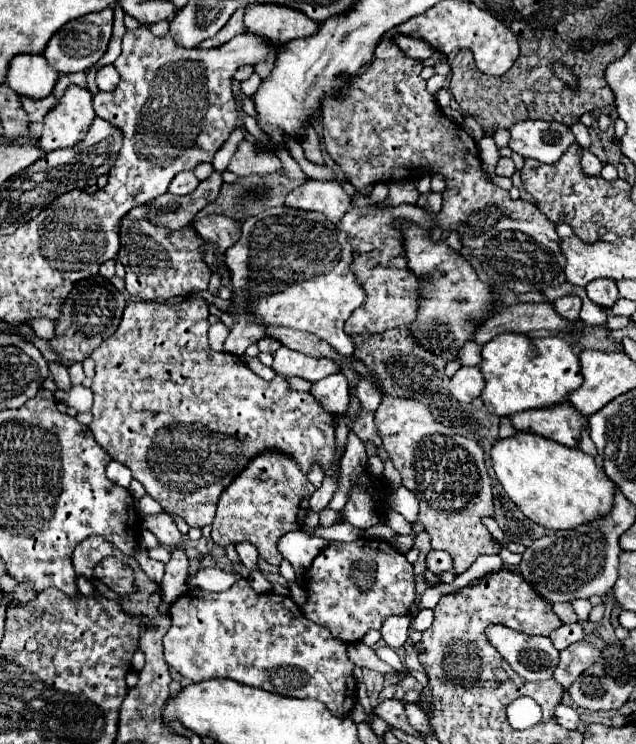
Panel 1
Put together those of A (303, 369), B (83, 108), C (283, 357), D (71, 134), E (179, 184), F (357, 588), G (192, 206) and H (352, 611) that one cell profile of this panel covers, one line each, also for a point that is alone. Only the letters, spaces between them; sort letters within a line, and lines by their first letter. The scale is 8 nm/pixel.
A C
B D
E
F H
G

